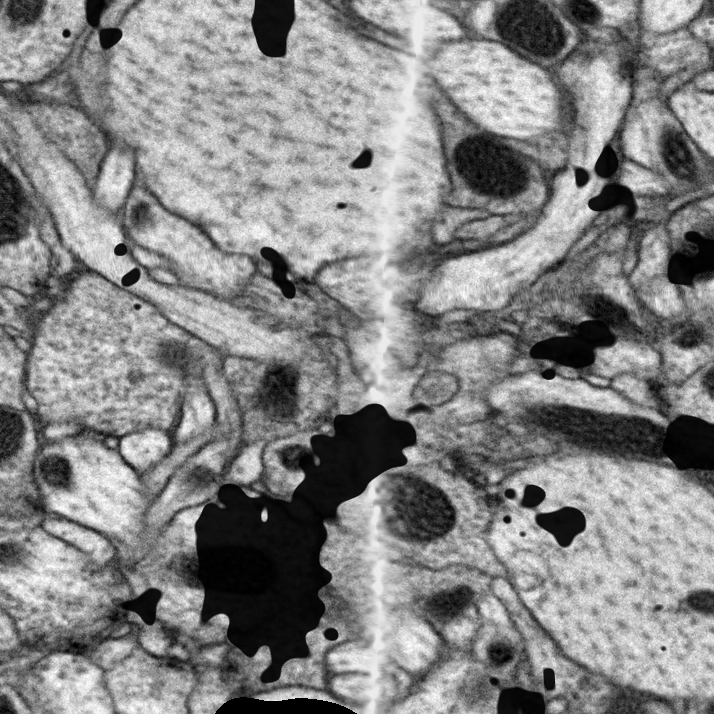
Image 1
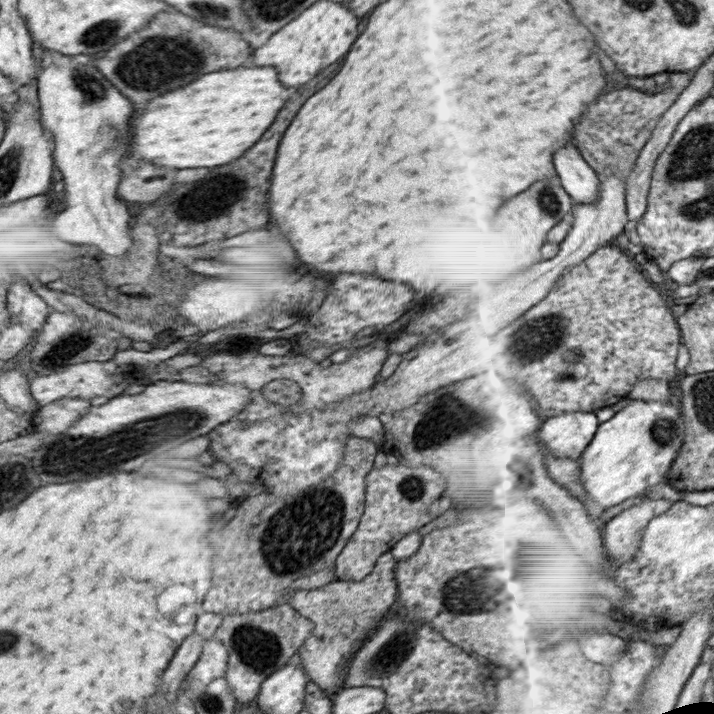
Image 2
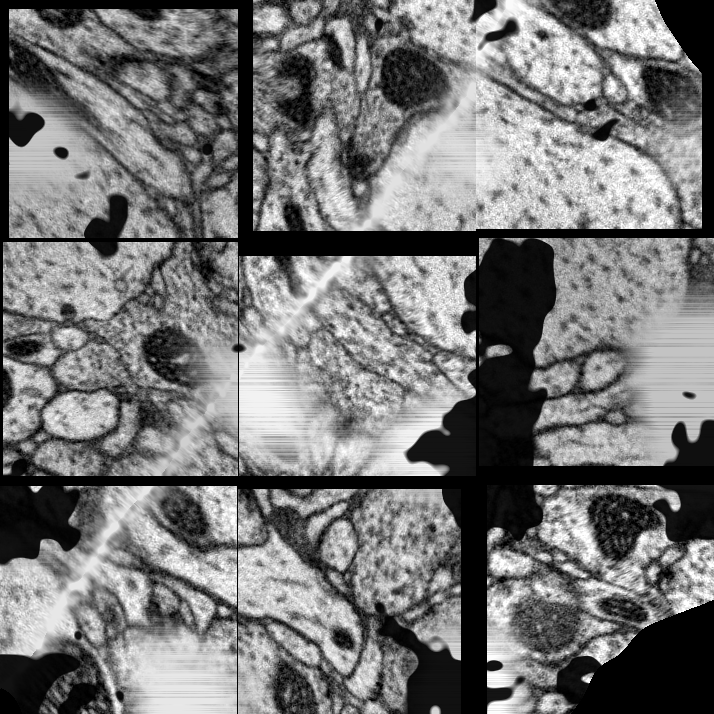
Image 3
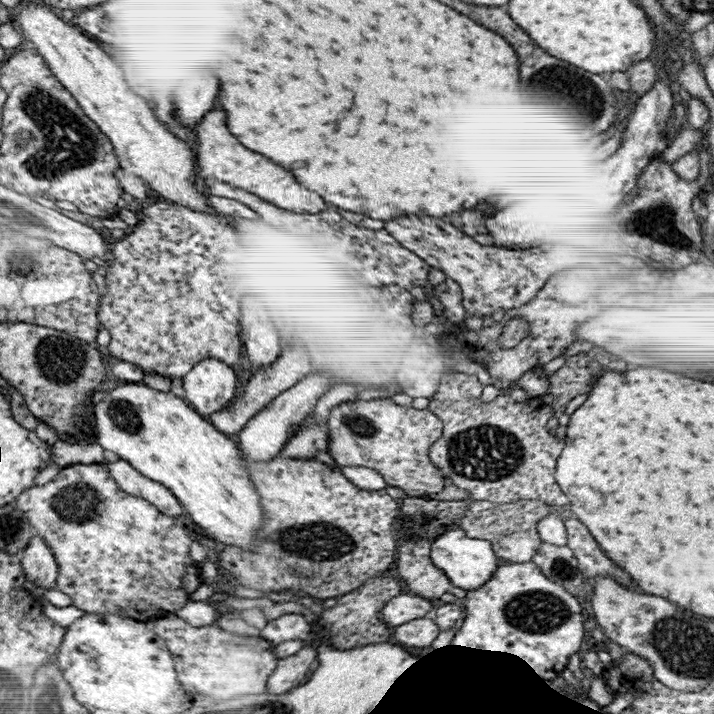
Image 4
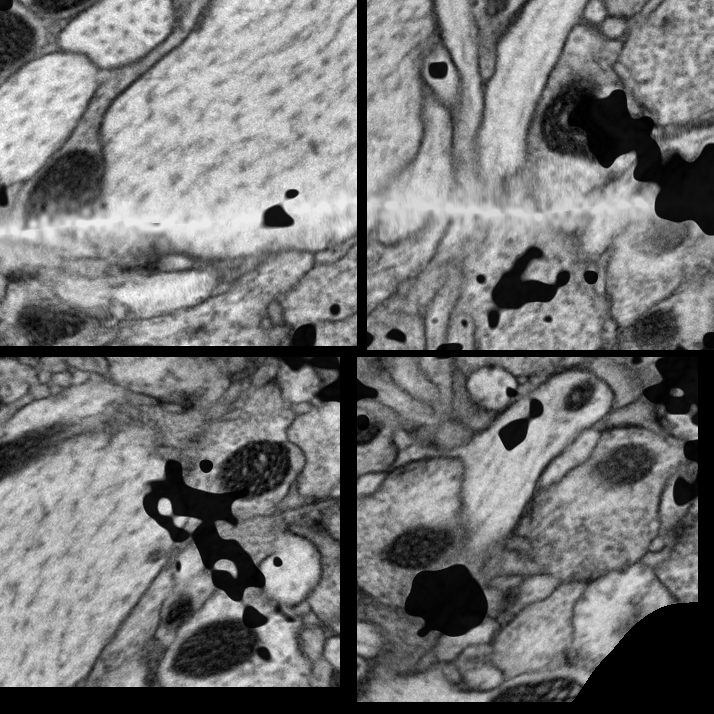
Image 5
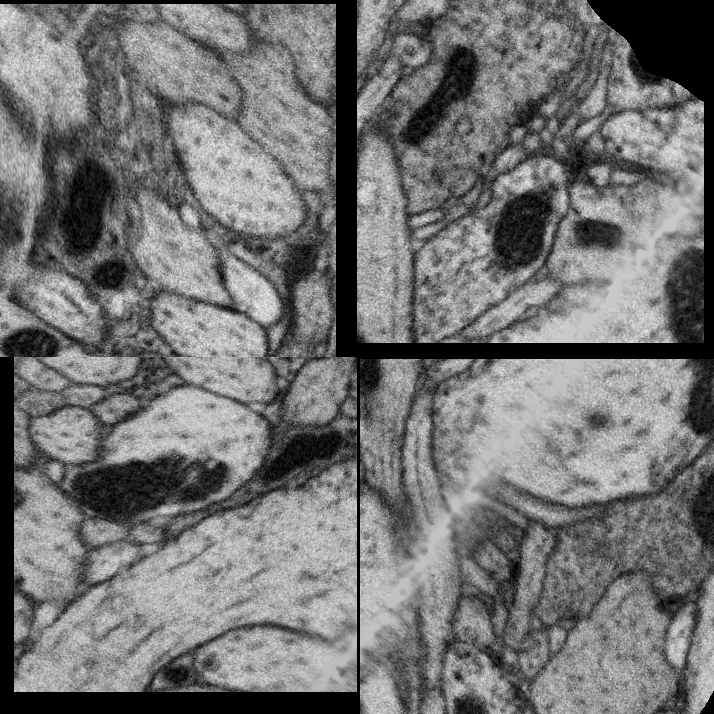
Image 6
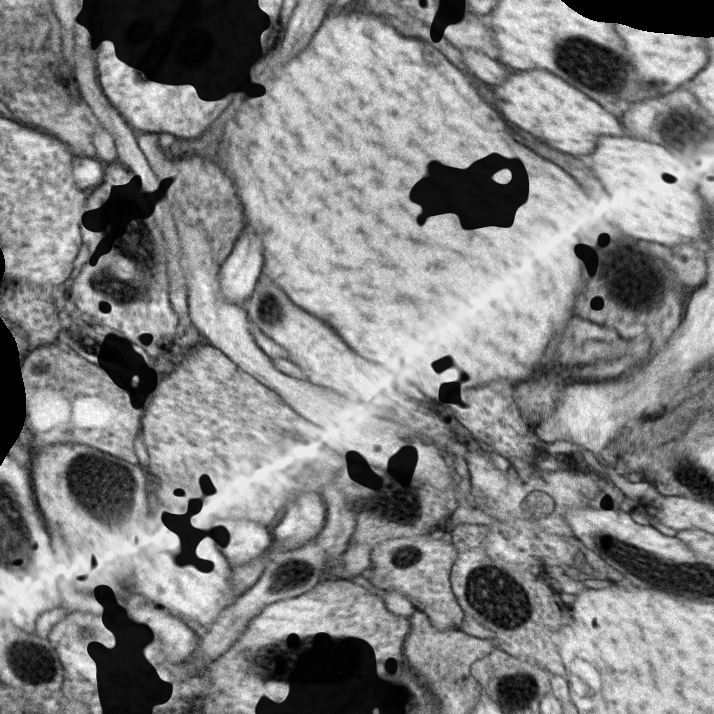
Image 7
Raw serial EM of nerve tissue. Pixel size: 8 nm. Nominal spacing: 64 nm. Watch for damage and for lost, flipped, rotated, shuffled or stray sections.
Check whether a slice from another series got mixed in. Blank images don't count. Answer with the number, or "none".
6

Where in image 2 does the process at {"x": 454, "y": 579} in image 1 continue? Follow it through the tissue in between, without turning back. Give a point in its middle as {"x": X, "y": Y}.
{"x": 258, "y": 646}

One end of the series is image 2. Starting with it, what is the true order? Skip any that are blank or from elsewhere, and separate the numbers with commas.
2, 7, 1, 4, 5, 3

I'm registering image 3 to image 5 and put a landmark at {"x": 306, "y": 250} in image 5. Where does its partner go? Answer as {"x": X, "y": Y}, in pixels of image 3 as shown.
{"x": 392, "y": 303}

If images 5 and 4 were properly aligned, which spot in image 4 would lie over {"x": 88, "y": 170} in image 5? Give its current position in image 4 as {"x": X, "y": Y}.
{"x": 537, "y": 88}

